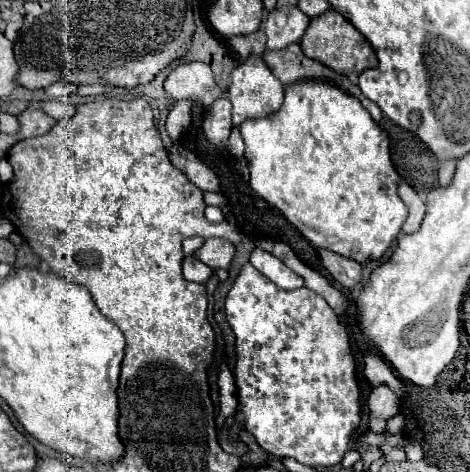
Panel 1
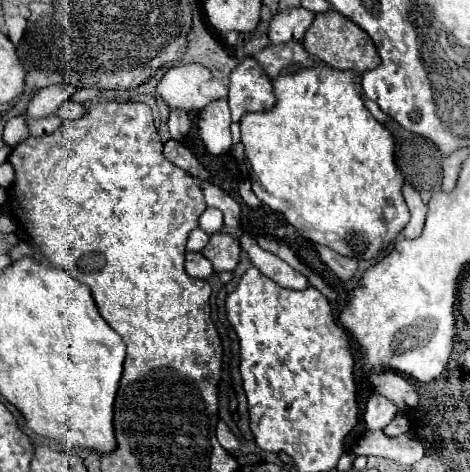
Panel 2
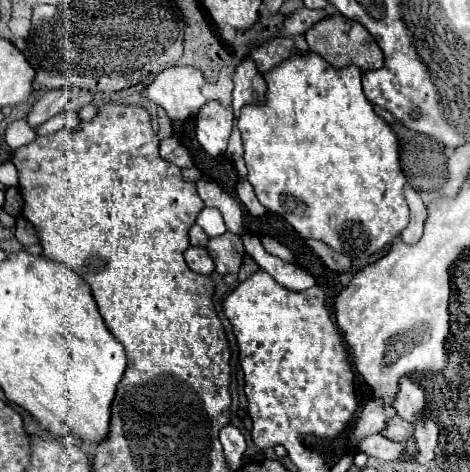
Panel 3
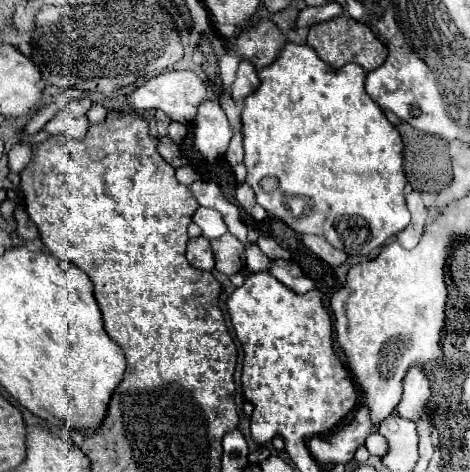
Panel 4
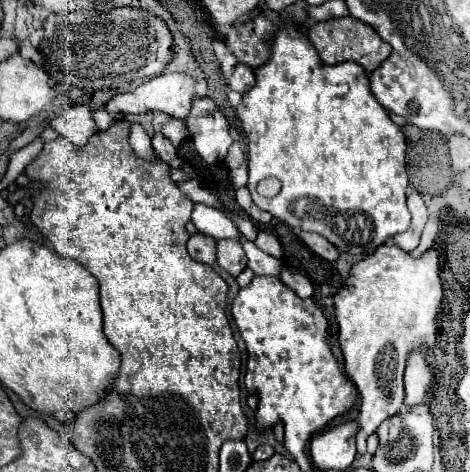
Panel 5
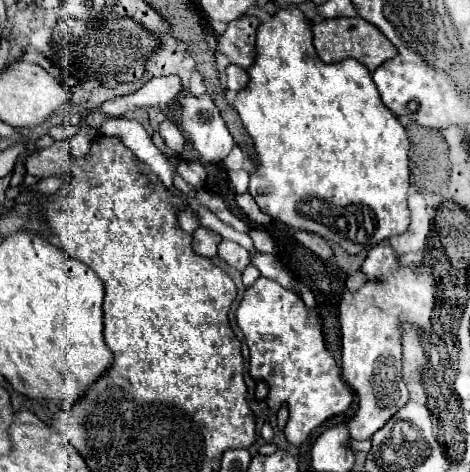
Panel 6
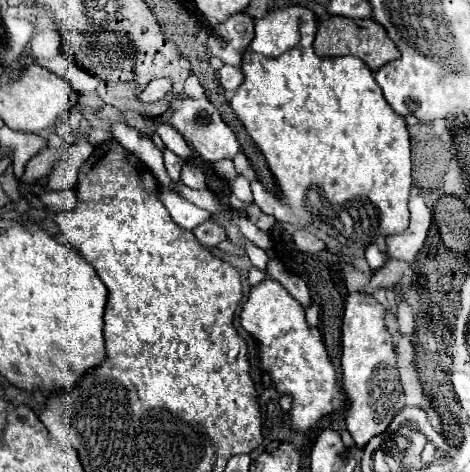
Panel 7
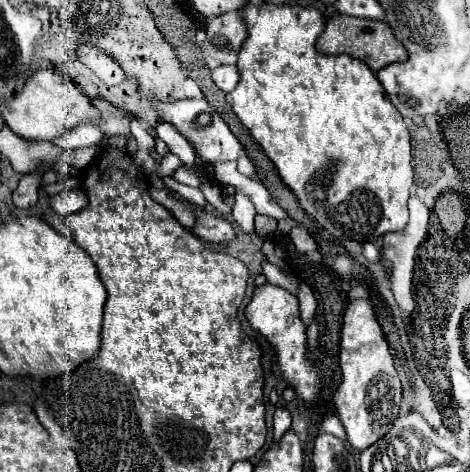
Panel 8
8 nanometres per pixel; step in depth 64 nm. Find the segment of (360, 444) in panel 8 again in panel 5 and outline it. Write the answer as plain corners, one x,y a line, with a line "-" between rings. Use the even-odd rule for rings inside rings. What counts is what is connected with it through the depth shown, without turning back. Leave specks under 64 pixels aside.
382,244
376,252
350,268
346,286
334,296
334,310
338,320
338,342
344,354
344,372
354,382
360,392
360,432
356,436
358,456
366,454
366,438
372,434
370,428
378,428
380,422
394,416
404,402
402,374
406,368
408,354
414,350
428,352
436,342
436,316
442,304
442,282
440,282
440,262
438,250
430,246
420,258
410,256
396,244

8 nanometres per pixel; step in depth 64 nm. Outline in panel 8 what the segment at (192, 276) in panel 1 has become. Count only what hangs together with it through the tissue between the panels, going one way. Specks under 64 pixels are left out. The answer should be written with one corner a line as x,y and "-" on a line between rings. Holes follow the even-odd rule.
198,210
198,220
192,230
198,238
202,238
204,242
210,242
210,244
230,242
234,238
234,230
232,230
230,222
226,222
220,216
210,216
204,210

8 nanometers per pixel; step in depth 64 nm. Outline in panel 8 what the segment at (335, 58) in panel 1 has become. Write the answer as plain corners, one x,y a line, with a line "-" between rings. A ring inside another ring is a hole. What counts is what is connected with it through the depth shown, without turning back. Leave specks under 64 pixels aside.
336,14
326,20
324,32
316,40
316,50
320,54
348,54
358,60
362,60
366,66
370,66
372,72
378,72
380,68
392,64
392,62
404,62
408,58
404,46
394,38
392,28
382,20
360,20
352,16

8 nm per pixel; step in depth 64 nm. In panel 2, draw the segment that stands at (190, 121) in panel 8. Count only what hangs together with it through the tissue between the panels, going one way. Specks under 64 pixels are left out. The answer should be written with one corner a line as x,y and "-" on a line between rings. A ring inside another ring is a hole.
224,98
214,100
204,110
200,110
198,128
200,128
200,138
204,140
210,154
218,156
228,152
232,146
228,102

